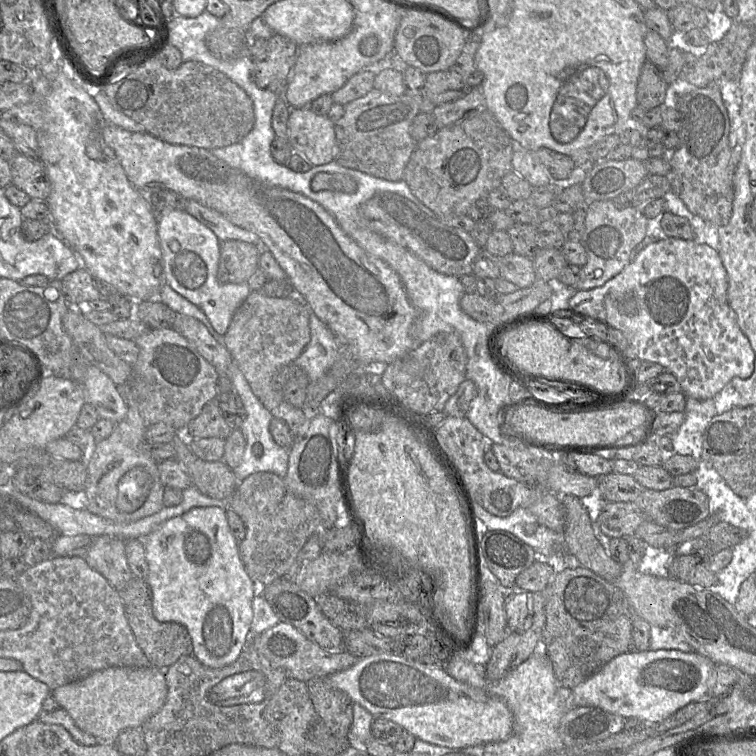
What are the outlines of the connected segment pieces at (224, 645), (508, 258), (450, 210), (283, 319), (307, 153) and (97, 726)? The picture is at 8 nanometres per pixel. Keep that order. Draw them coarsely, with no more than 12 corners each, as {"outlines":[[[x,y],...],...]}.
{"outlines":[[[226,511],[143,539],[155,619],[217,669],[252,637],[258,586]],[[499,257],[500,278],[527,288],[538,280],[532,258]],[[487,108],[419,141],[403,179],[438,216],[501,187],[517,147]],[[252,291],[224,346],[253,393],[294,436],[310,414],[276,389],[310,341],[297,295]],[[291,108],[288,141],[313,166],[334,160],[334,122]],[[108,667],[51,691],[113,744],[163,707],[164,670]]]}

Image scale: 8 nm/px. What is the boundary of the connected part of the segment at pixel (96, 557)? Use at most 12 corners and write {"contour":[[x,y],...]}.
{"contour":[[94,537],[87,564],[118,592],[133,577],[126,540]]}

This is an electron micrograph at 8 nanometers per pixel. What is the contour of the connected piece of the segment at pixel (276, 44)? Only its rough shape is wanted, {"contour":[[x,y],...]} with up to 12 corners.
{"contour":[[274,33],[253,60],[259,88],[283,94],[299,45]]}

